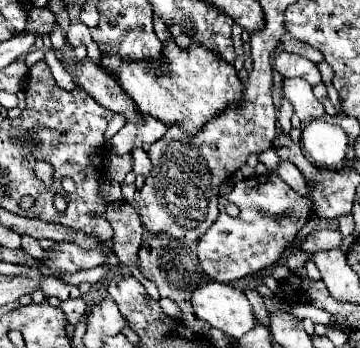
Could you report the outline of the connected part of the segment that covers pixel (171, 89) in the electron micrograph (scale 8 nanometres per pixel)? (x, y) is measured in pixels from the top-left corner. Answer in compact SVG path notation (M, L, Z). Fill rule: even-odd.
M173 39L165 45L161 75L155 73L155 65L151 65L151 61L123 61L123 57L115 55L103 55L99 67L115 77L121 89L133 97L141 111L153 115L165 125L177 123L185 133L193 135L205 125L205 121L219 115L227 105L237 103L243 93L243 85L235 75L235 67L225 63L215 51L203 45L179 49Z

